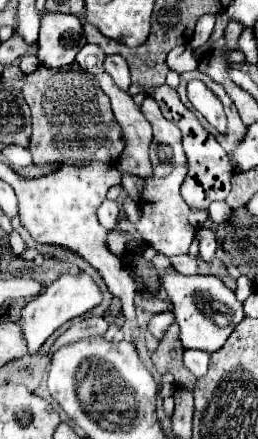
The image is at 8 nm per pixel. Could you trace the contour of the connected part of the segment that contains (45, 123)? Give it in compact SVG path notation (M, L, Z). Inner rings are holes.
M78 64L70 68L38 68L26 76L22 88L32 110L32 140L30 152L34 164L88 164L102 160L114 164L122 154L122 132L114 120L108 96L98 88L98 82Z

